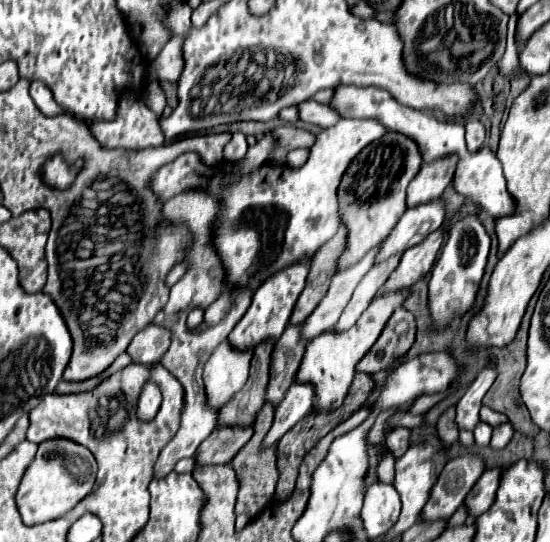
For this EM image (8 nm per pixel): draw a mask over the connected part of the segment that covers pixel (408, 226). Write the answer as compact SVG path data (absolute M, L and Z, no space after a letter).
M432 201L426 205L418 205L406 209L406 213L396 223L396 229L384 237L380 249L376 253L376 263L386 261L386 257L394 257L404 253L408 247L422 243L432 231L436 231L444 221L442 201Z

